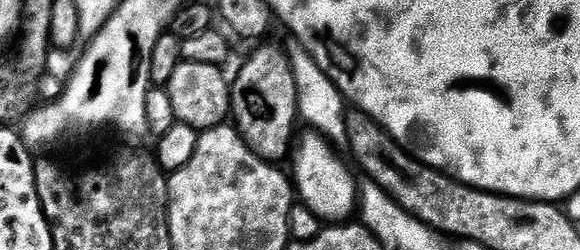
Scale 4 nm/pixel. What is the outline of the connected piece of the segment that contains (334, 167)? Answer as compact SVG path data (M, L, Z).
M311 129L305 132L301 139L299 136L290 155L290 179L299 202L308 207L321 221L351 220L358 207L357 180L352 180L352 175L344 168L343 161L332 152L334 147L329 140Z

